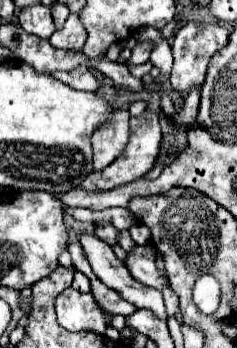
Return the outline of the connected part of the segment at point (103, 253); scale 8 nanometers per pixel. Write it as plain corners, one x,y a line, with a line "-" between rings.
83,234
79,242
85,250
85,256
87,256
93,272
105,286
109,286
111,290
117,290
117,294
121,294
121,298
135,304
137,308
149,308
159,318
167,318
161,292
157,288
137,282
129,274
125,264
113,254
109,244
101,242
97,236
91,236
91,234

